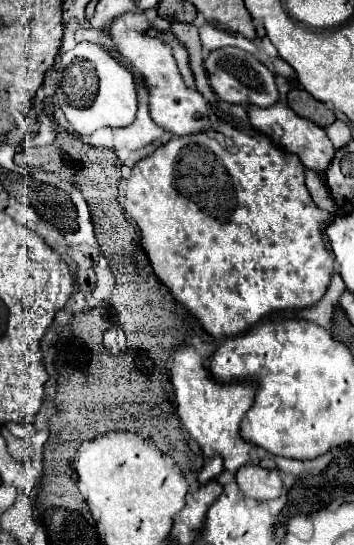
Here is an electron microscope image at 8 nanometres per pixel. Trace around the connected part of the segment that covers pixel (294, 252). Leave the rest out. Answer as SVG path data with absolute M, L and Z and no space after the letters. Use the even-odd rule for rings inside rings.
M223 123L219 127L219 131L201 131L201 133L187 135L187 137L173 137L165 145L157 147L151 155L147 155L139 163L135 163L135 167L131 169L131 175L129 175L127 187L125 187L123 207L125 207L125 213L133 219L133 223L137 225L137 229L141 233L143 251L149 257L155 275L167 285L171 295L181 305L185 305L199 319L203 329L207 333L211 333L214 338L239 336L239 333L247 331L251 325L255 325L259 319L263 319L271 311L309 307L309 305L315 305L325 295L331 273L333 273L333 261L335 261L333 253L329 251L327 241L325 241L325 227L333 219L333 215L319 209L313 203L313 199L305 187L303 171L305 169L303 169L299 157L289 155L283 149L279 149L277 145L273 145L267 135L261 135L261 133L247 135L247 133L231 127L229 123Z

